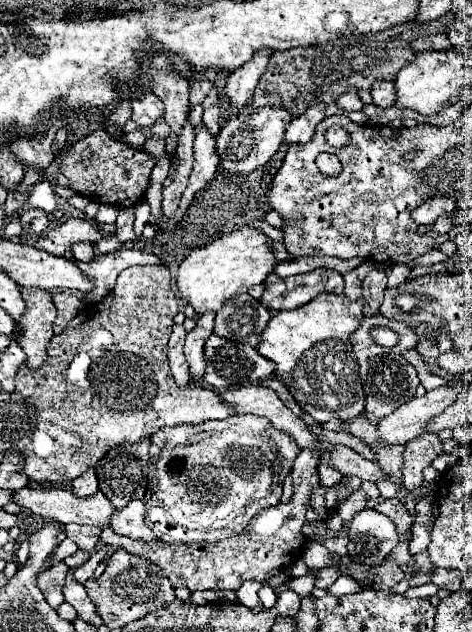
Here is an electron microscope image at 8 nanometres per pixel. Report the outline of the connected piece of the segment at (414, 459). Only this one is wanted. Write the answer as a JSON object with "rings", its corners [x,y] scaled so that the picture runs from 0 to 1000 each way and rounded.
{"rings":[[[894,687],[890,693],[856,703],[856,769],[864,775],[877,775],[894,763],[894,744],[915,734],[924,722],[936,718],[936,699],[928,687]]]}

